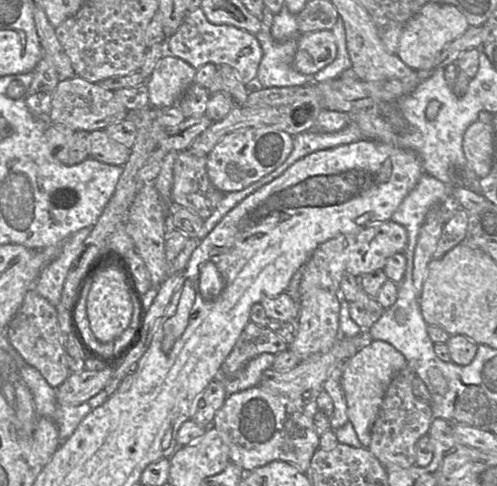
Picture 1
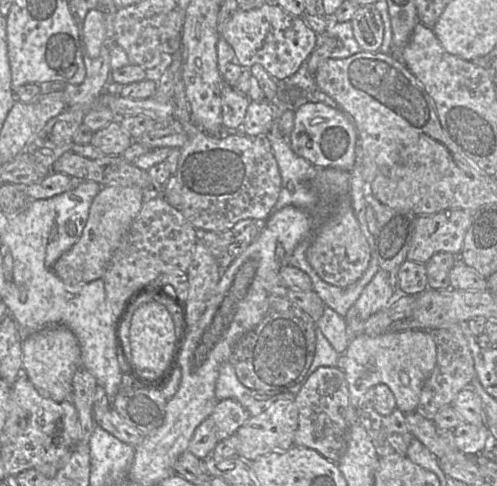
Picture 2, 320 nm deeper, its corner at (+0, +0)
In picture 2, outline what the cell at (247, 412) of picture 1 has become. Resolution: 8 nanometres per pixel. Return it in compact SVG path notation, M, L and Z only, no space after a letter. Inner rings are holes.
M335 366L317 368L308 376L294 400L299 410L294 446L313 449L326 459L337 462L347 450L350 429L344 417L344 412L350 403L344 372Z

